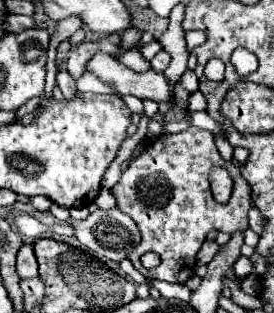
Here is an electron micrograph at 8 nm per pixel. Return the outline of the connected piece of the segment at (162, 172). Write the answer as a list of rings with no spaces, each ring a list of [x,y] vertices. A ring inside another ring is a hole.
[[[190,127],[176,135],[162,133],[150,141],[140,155],[130,161],[112,193],[116,197],[116,207],[130,215],[142,233],[140,245],[130,251],[128,259],[148,279],[186,283],[188,277],[194,275],[196,253],[212,229],[228,231],[230,235],[248,229],[250,187],[242,179],[240,169],[232,161],[220,157],[212,133],[198,127]],[[214,167],[224,167],[234,181],[232,197],[226,205],[220,205],[212,195],[208,173]],[[146,251],[160,255],[162,263],[156,269],[142,267],[140,257]]]

